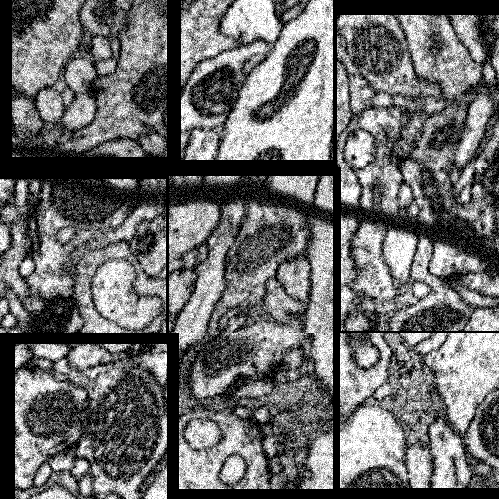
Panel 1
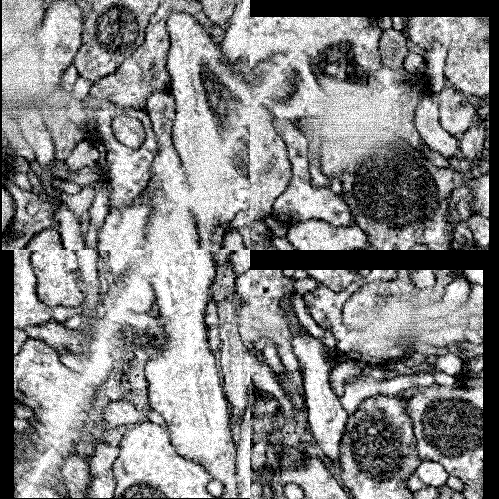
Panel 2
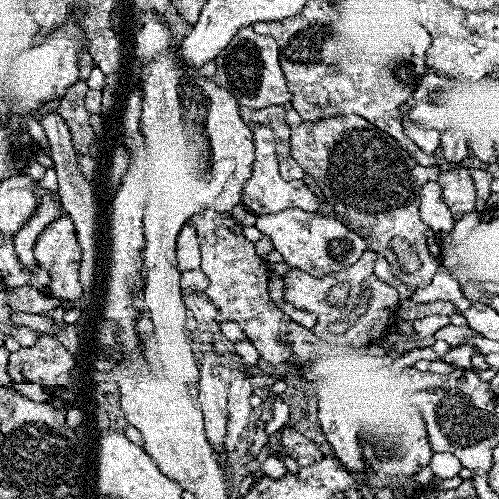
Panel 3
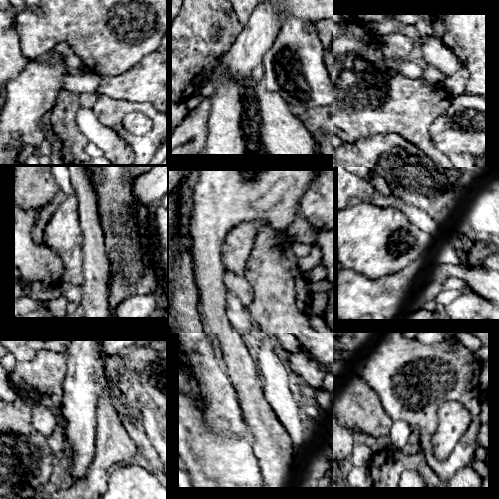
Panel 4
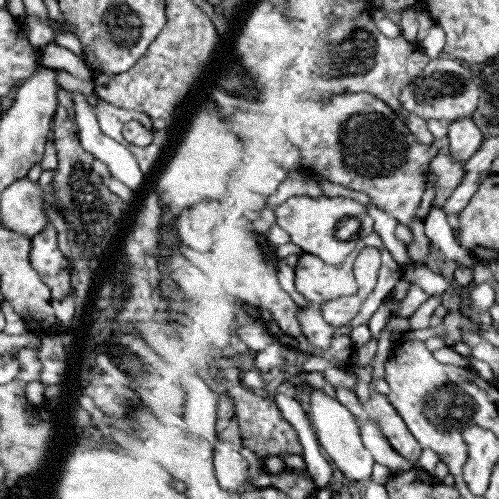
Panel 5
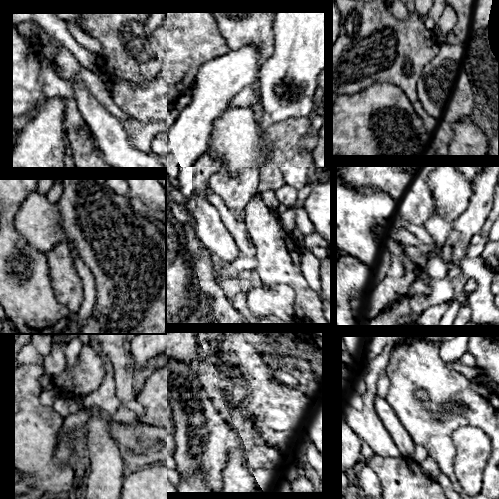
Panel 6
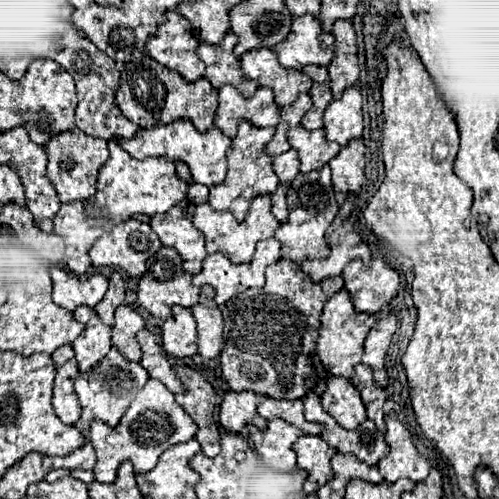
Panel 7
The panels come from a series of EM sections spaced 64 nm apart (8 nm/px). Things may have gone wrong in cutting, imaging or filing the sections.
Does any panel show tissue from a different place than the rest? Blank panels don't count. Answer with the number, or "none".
7

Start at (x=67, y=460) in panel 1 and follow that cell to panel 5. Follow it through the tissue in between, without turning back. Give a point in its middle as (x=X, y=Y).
(x=429, y=459)

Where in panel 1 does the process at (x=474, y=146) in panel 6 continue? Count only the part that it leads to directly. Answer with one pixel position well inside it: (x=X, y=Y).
(x=25, y=123)

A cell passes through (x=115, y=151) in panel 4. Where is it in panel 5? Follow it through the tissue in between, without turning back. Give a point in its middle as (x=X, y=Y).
(x=123, y=165)

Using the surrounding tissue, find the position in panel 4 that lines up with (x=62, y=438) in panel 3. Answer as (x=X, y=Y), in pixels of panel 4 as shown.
(x=34, y=440)

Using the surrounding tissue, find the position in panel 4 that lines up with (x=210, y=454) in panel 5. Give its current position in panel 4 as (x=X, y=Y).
(x=255, y=478)

